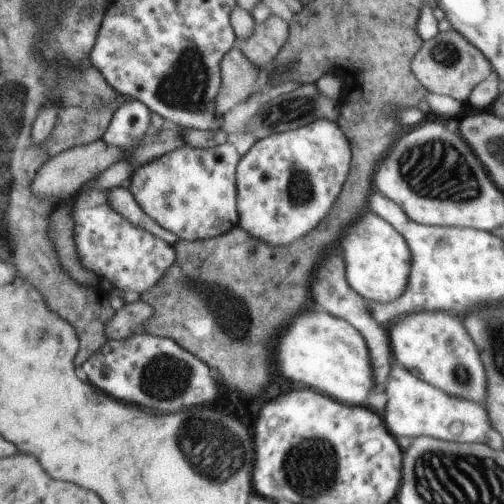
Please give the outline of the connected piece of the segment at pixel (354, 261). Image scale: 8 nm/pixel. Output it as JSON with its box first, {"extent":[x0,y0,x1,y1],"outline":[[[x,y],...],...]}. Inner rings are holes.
{"extent":[337,209,410,303],"outline":[[[364,209],[358,219],[346,228],[344,240],[337,242],[346,262],[348,283],[367,303],[389,302],[405,292],[410,254],[404,238],[391,228],[390,223]]]}

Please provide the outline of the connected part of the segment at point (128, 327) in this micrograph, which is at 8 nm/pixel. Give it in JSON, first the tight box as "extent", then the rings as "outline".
{"extent":[105,300,154,340],"outline":[[[143,300],[123,303],[118,310],[113,311],[113,316],[105,322],[105,338],[108,340],[126,339],[135,332],[139,325],[143,327],[154,315],[153,307]]]}

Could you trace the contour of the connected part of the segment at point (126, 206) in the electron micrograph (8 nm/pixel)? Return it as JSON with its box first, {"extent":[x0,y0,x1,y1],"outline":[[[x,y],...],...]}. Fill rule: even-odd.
{"extent":[108,186,180,246],"outline":[[[121,186],[110,188],[108,190],[108,203],[113,207],[113,210],[122,214],[123,218],[126,218],[131,224],[148,230],[151,234],[165,240],[165,242],[175,246],[176,242],[180,240],[175,233],[169,232],[154,218],[151,218],[151,215],[148,215],[142,209],[142,206],[139,206],[138,199],[128,188]]]}

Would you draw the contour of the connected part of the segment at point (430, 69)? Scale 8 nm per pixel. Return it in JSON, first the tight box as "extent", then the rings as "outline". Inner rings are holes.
{"extent":[410,29,491,104],"outline":[[[453,29],[439,31],[434,37],[423,41],[410,60],[410,69],[418,79],[419,86],[435,94],[451,96],[453,100],[465,104],[470,90],[491,72],[490,61],[482,51]]]}

